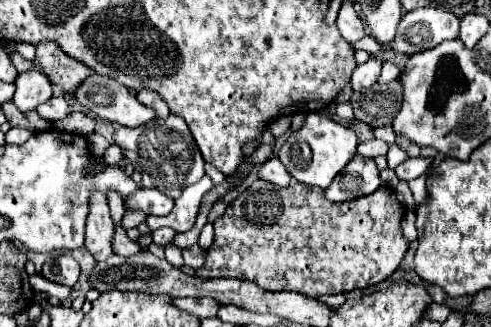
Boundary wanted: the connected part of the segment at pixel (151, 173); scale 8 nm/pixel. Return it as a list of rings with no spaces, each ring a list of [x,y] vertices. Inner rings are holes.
[[[169,114],[165,120],[155,118],[151,120],[151,124],[137,128],[117,126],[113,132],[113,140],[117,146],[121,146],[125,160],[141,174],[141,186],[155,188],[169,198],[179,198],[187,186],[199,182],[205,174],[203,156],[181,116]]]

